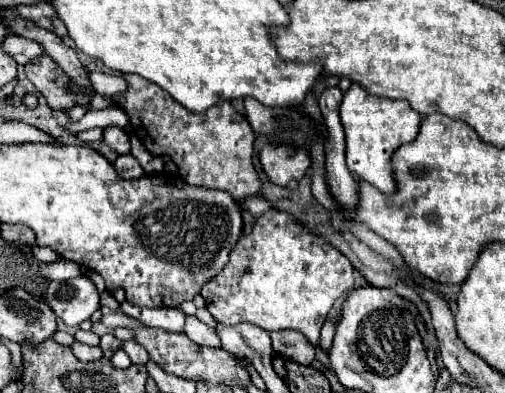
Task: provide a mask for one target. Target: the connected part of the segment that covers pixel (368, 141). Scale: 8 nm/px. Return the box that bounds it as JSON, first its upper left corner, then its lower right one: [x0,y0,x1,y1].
[339,84,421,192]

